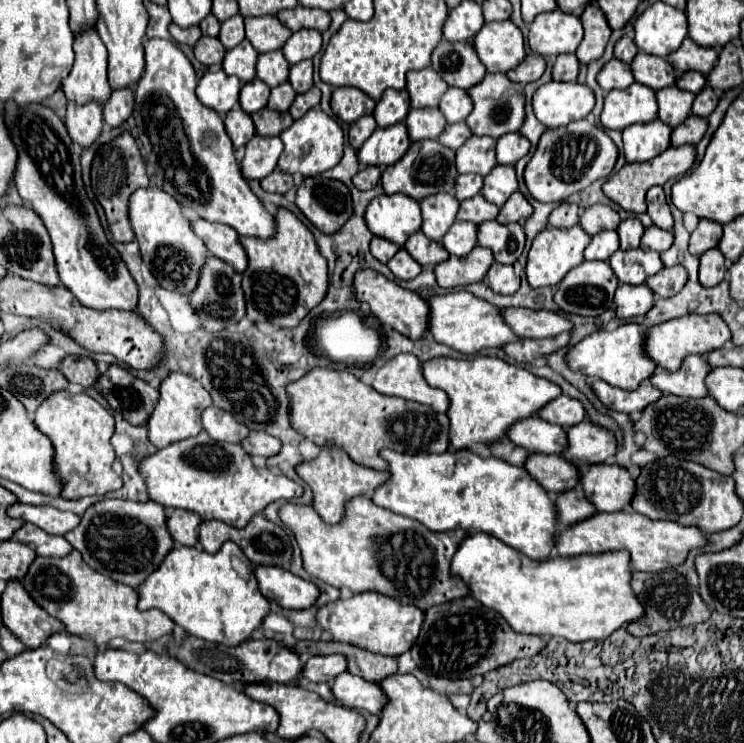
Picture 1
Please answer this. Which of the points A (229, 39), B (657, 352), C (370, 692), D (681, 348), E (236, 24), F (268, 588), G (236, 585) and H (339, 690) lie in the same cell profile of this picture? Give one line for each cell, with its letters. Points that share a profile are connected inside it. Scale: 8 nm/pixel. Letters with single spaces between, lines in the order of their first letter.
A E
B D
C H
F
G

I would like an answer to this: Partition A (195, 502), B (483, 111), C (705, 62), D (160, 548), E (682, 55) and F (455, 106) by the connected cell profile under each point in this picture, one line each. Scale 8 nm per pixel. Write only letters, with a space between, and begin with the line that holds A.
A
B
C E
D
F

